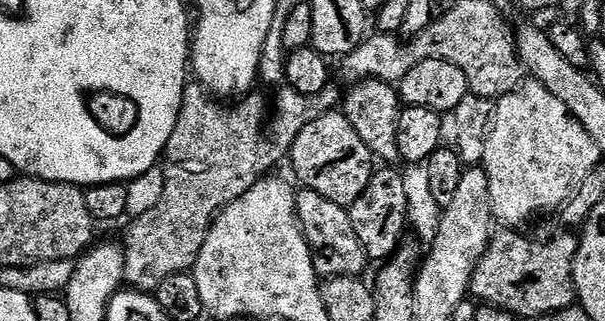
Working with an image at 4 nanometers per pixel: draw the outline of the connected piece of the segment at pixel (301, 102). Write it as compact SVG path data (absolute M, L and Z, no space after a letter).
M200 83L186 84L183 91L183 103L179 111L179 119L175 123L175 131L171 131L171 139L167 143L163 157L163 168L165 171L165 186L163 187L162 198L151 211L147 211L145 215L139 215L132 218L128 222L129 230L125 233L125 241L123 240L123 248L125 250L125 285L132 287L137 291L155 291L159 287L159 283L163 283L163 279L167 279L176 273L183 273L192 270L194 263L197 262L199 251L203 247L205 237L209 233L209 228L213 226L213 218L218 212L229 205L235 199L239 199L239 195L243 195L247 191L251 191L251 187L255 182L260 181L266 176L267 171L273 171L281 160L288 158L293 151L293 144L299 135L299 131L303 131L303 127L307 127L307 123L315 123L315 119L319 119L323 115L334 112L338 108L339 102L342 100L342 90L339 91L335 87L336 84L330 83L323 87L323 91L319 94L305 95L290 87L281 87L276 90L277 93L277 110L273 113L273 133L269 133L265 137L265 101L257 94L257 91L250 92L248 95L240 98L236 103L228 109L228 104L222 103L218 98L214 97L204 85Z

